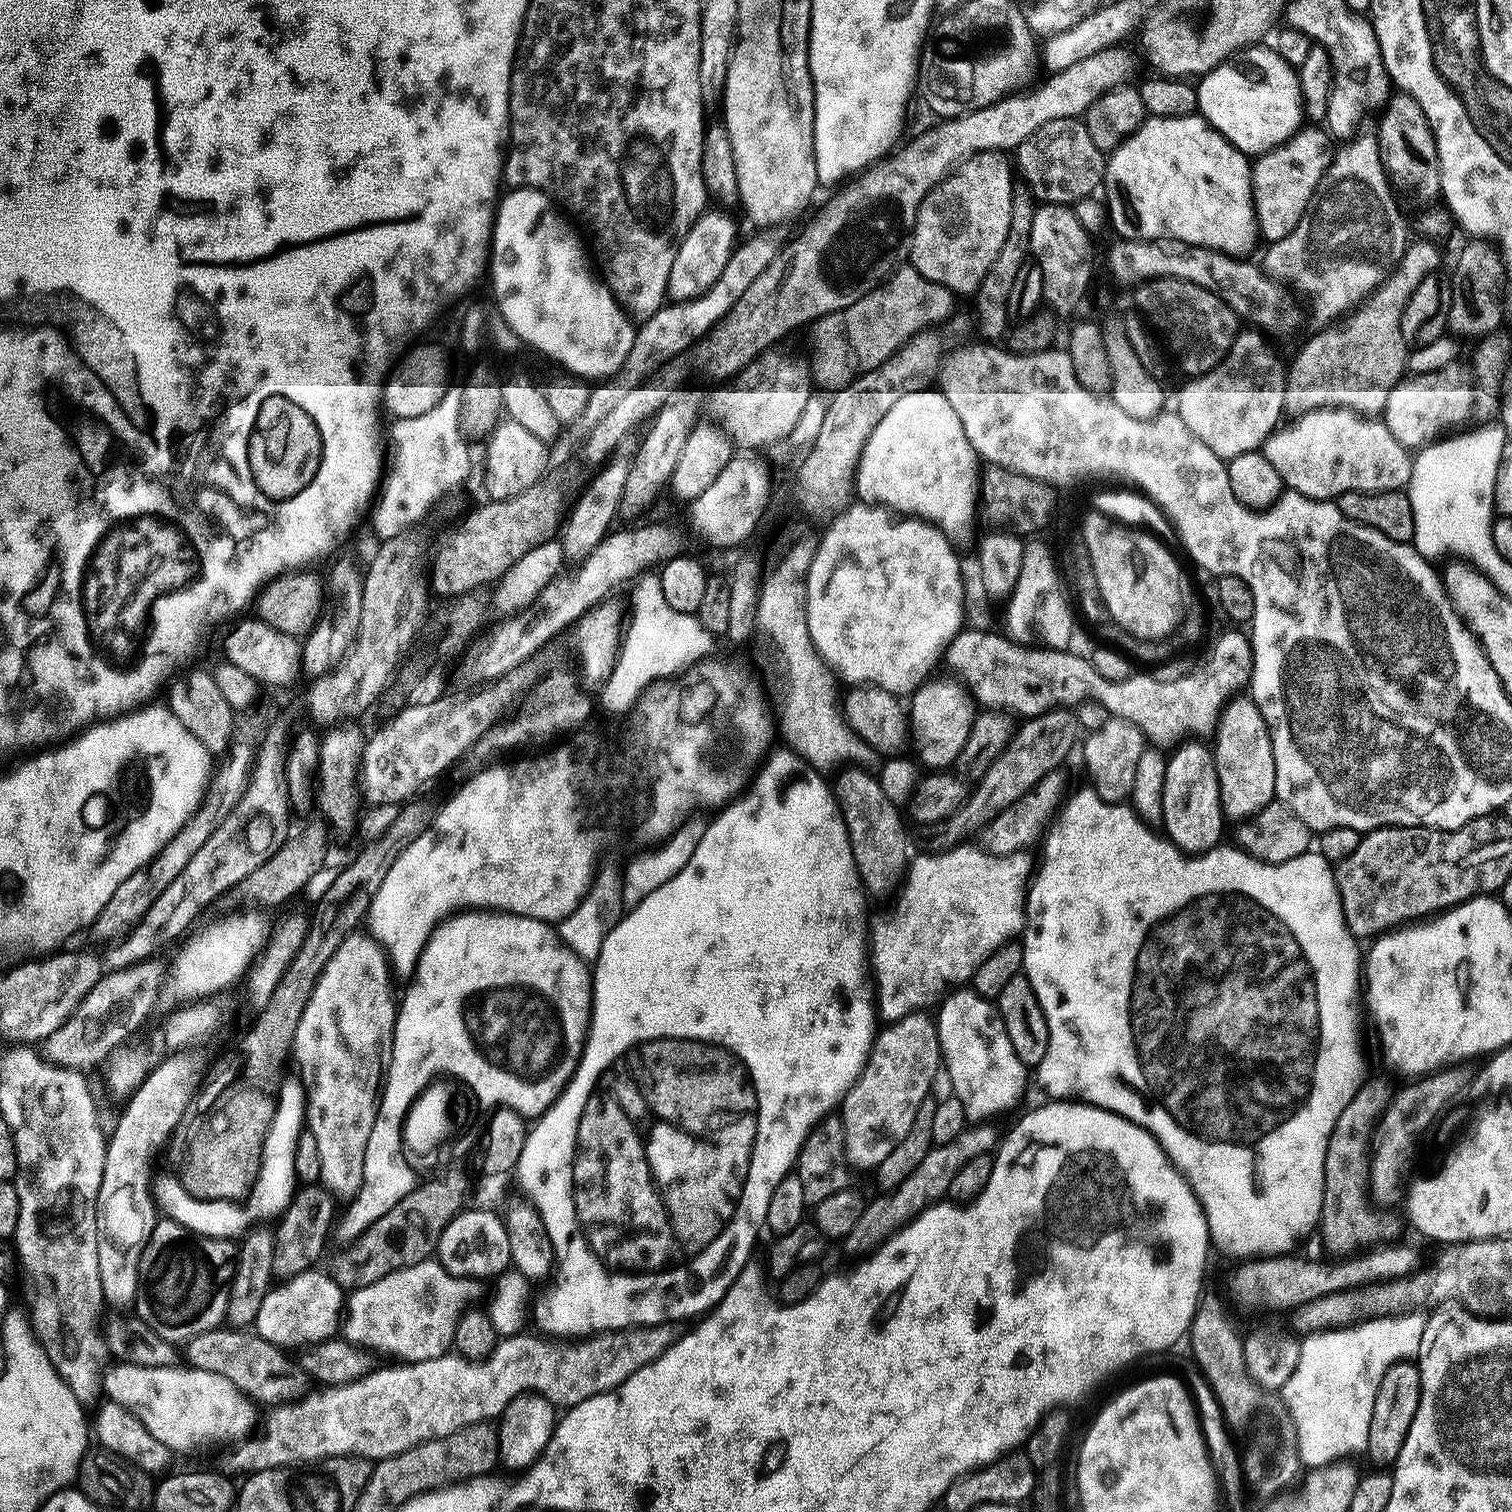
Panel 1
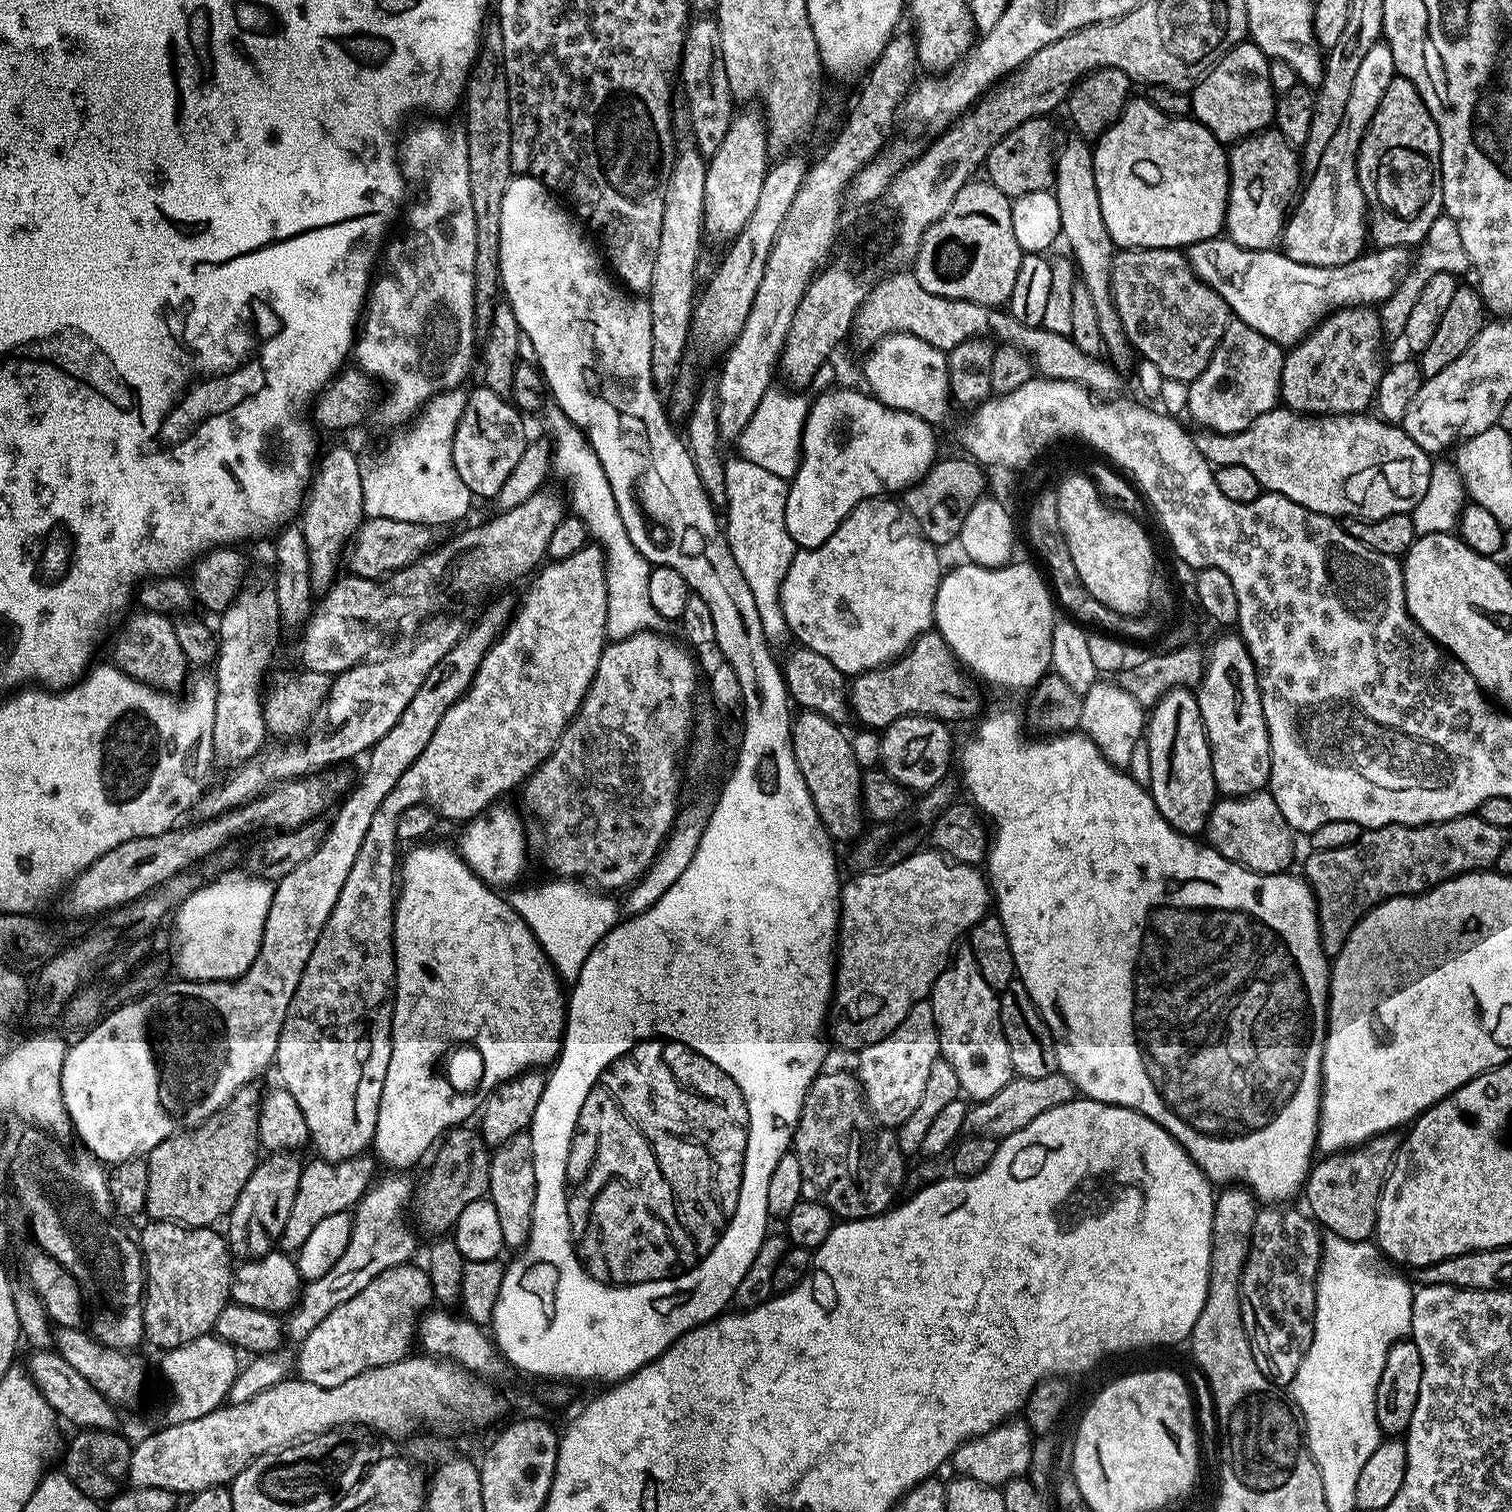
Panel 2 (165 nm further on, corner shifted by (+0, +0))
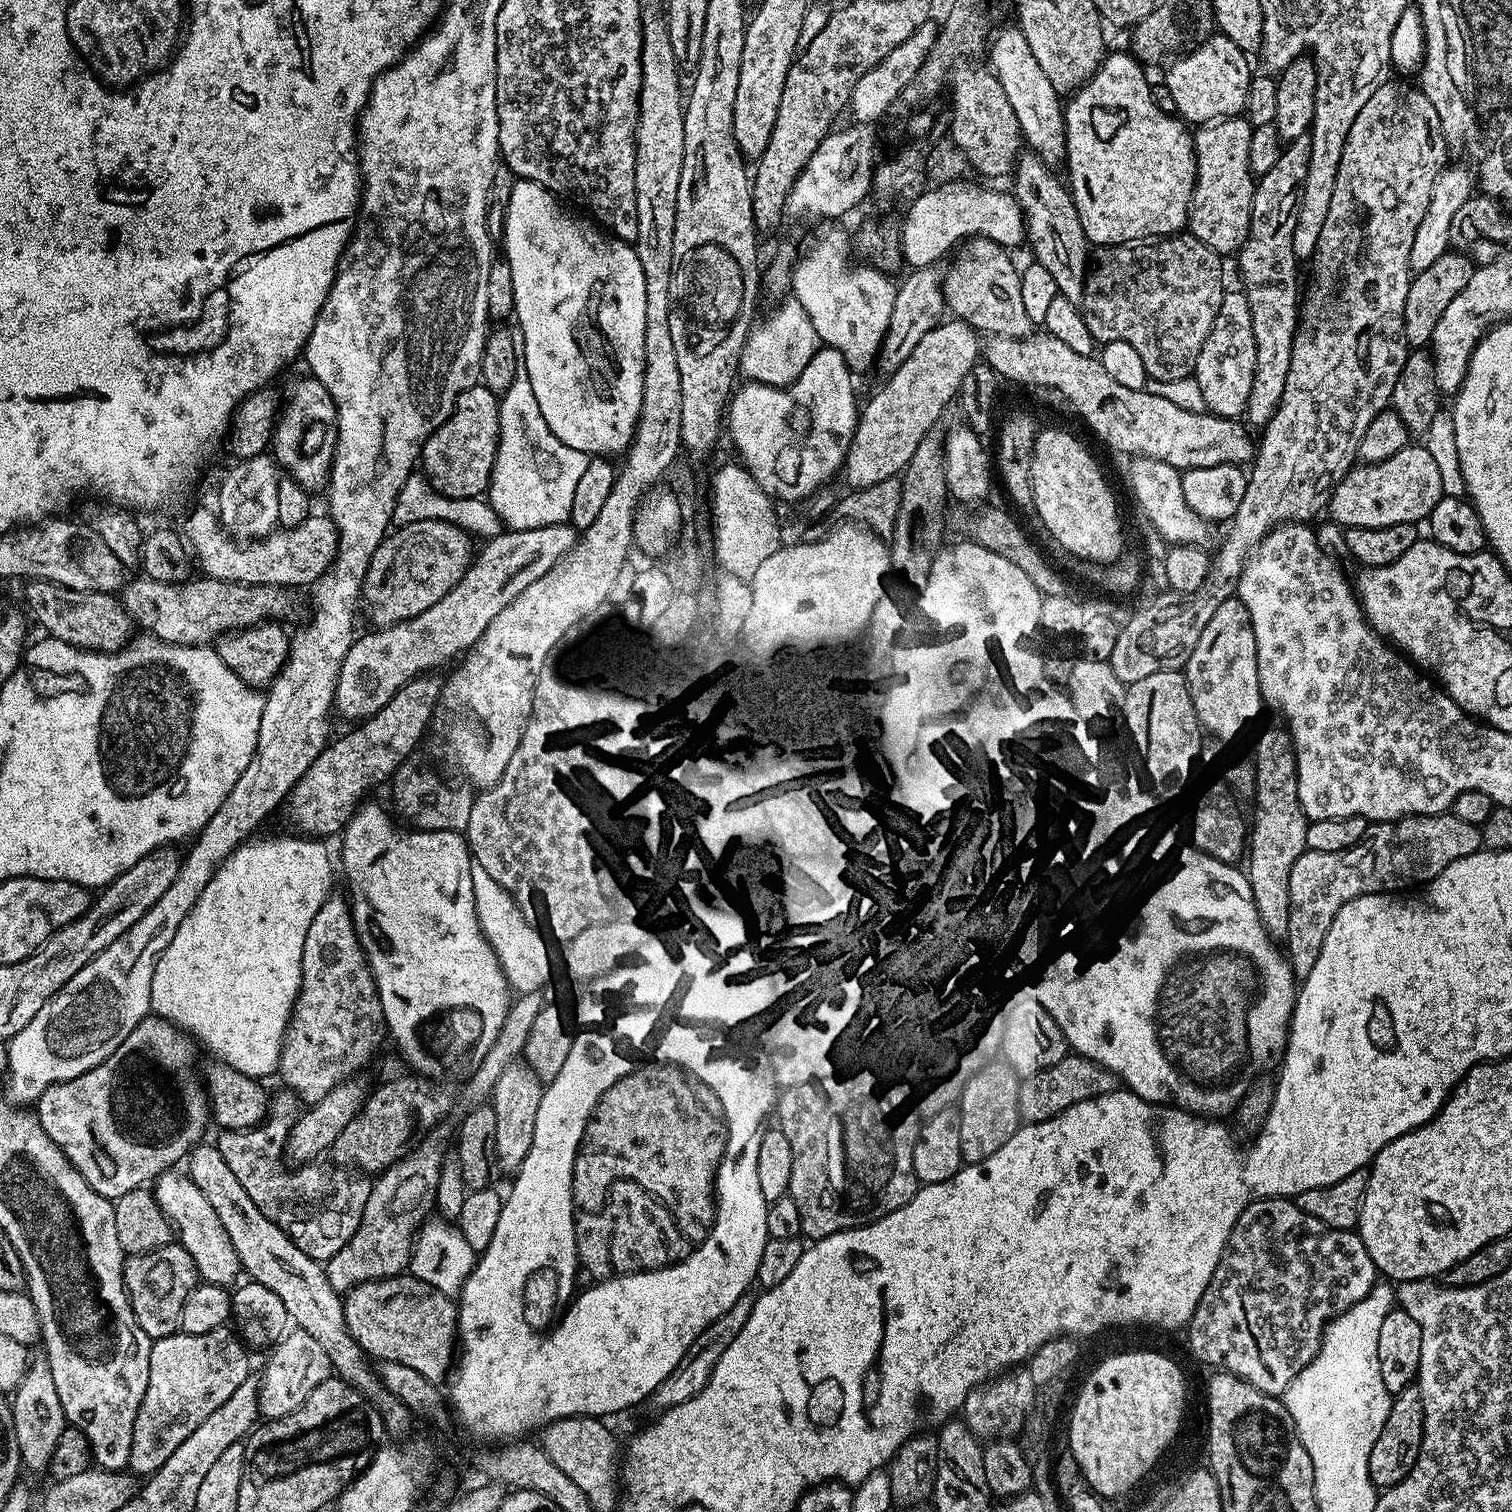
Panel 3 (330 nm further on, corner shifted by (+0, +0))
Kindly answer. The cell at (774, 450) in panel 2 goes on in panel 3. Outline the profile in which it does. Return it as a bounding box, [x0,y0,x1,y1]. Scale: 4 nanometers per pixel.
[740,294,822,387]

